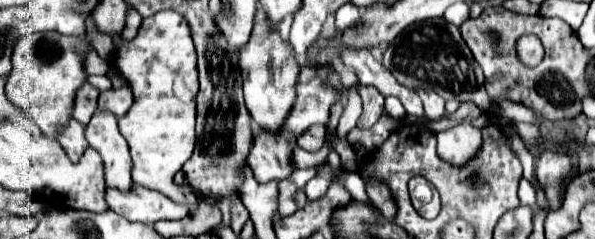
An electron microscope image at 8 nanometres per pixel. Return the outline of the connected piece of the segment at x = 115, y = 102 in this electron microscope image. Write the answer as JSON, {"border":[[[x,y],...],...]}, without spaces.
{"border":[[[124,85],[122,89],[110,89],[110,91],[100,93],[98,107],[100,109],[110,109],[116,117],[120,117],[120,115],[124,115],[132,107],[132,101],[134,101],[132,87]]]}

